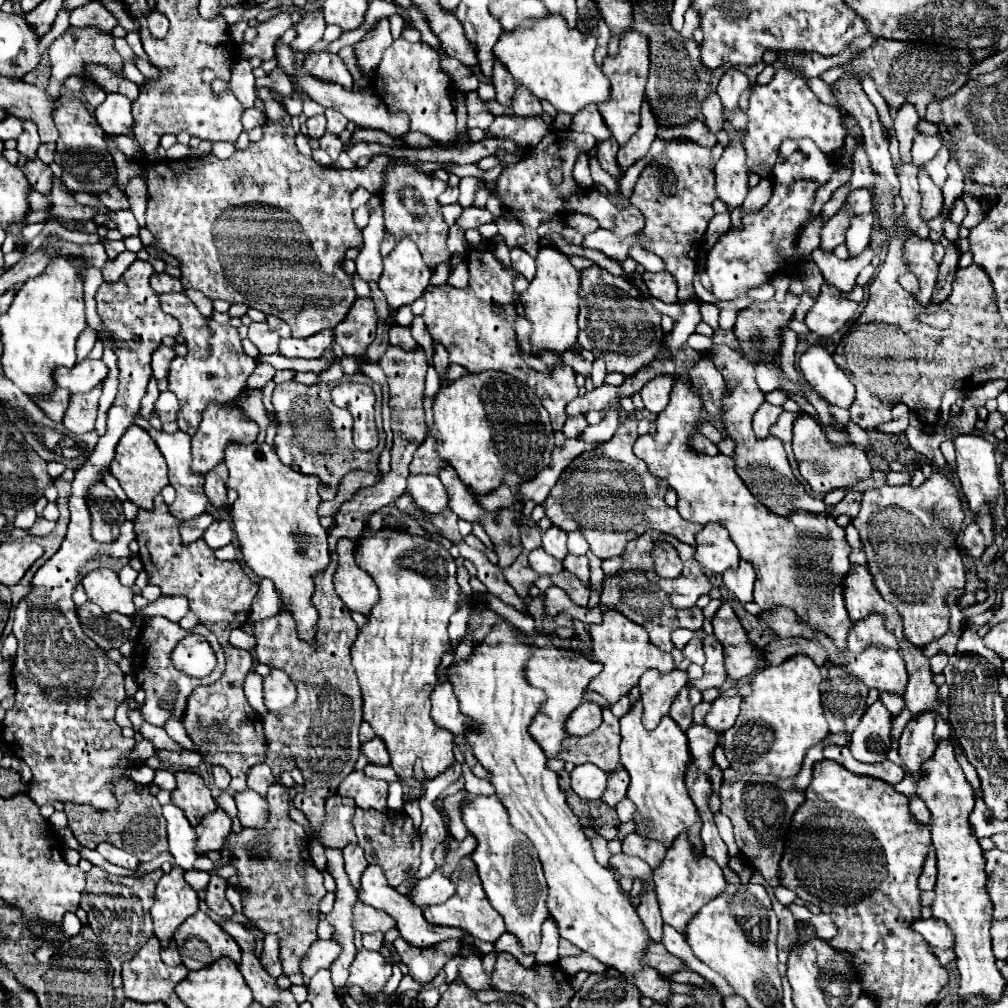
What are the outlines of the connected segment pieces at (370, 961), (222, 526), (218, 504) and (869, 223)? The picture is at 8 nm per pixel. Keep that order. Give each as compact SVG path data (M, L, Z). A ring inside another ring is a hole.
M360 950L356 952L356 958L350 966L350 978L348 984L360 986L364 992L382 992L384 984L392 976L392 966L384 960L380 952L370 952L370 950Z
M216 520L204 532L204 542L210 548L222 548L222 546L226 546L226 544L232 542L232 536L234 536L234 532L232 532L230 524L224 522L224 520Z
M220 462L214 470L210 470L206 476L206 496L214 508L230 508L226 502L226 480L228 480L228 468L224 462Z
M874 212L858 214L852 218L848 228L848 250L852 256L862 254L864 248L870 244L872 226L874 226Z

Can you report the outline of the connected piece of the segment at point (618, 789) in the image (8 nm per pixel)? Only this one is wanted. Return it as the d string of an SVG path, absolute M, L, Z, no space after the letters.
M620 766L620 772L612 772L608 774L608 788L602 796L602 800L608 804L608 806L616 806L622 798L626 798L626 788L628 788L628 772L624 772L624 768Z

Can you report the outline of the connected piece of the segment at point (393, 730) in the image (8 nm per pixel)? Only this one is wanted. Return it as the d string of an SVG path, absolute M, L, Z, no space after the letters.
M364 530L362 538L358 540L356 564L362 570L366 570L380 588L380 602L374 604L368 622L360 628L360 634L350 648L352 664L364 698L364 722L368 722L376 732L376 736L384 740L386 750L392 758L390 766L394 768L404 788L404 802L420 800L424 784L420 784L412 776L416 760L418 758L422 760L422 768L428 780L436 778L438 774L442 774L454 764L454 736L432 724L430 694L438 684L436 670L442 662L442 656L452 650L448 624L450 624L450 616L456 610L458 594L460 594L460 586L456 582L456 562L448 554L448 550L444 550L442 546L426 538L410 536L402 532L390 532L390 530L380 530L376 534Z

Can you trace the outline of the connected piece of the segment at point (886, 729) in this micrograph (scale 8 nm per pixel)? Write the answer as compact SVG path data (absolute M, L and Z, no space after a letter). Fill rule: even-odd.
M880 700L874 702L852 732L852 756L870 764L886 760L890 748L890 722L892 714L886 710L886 706Z

